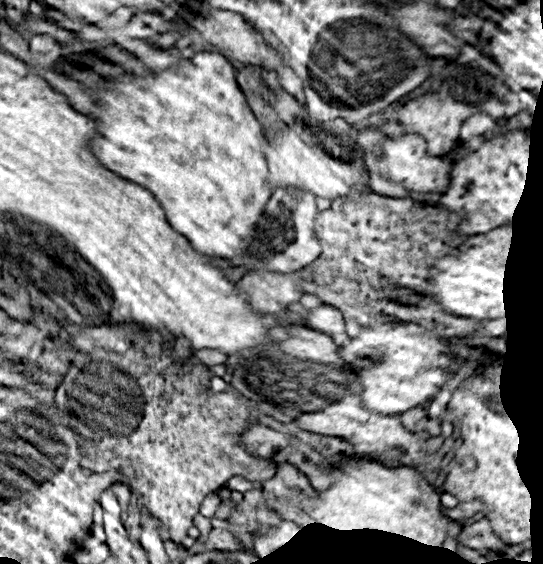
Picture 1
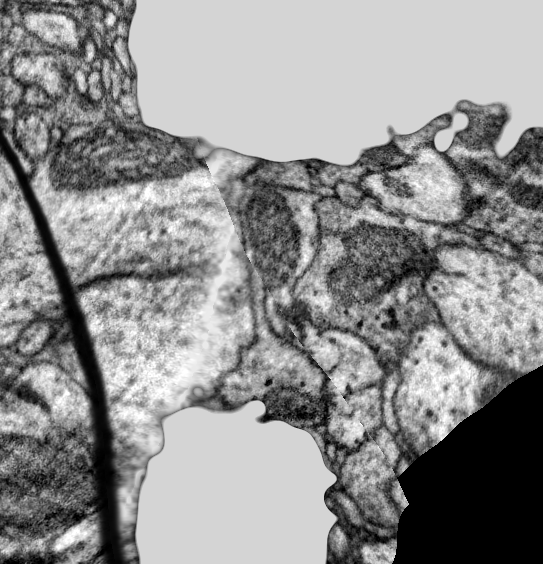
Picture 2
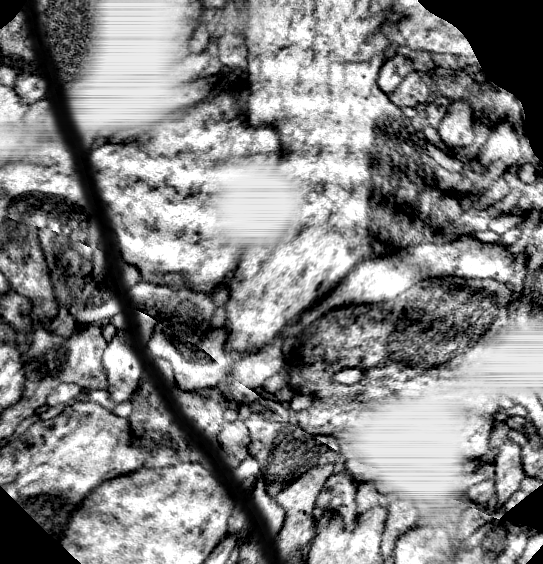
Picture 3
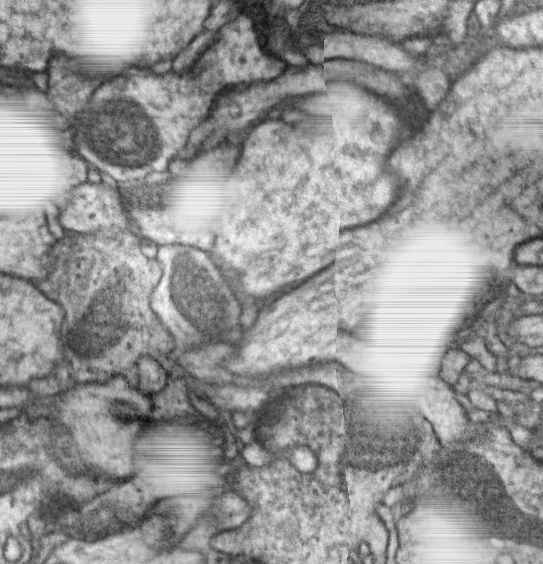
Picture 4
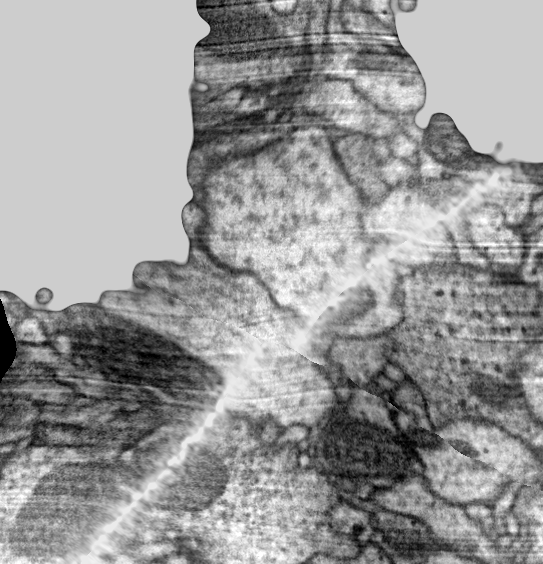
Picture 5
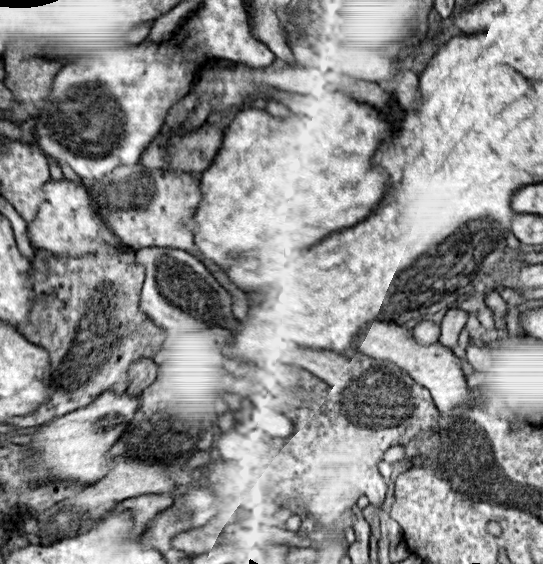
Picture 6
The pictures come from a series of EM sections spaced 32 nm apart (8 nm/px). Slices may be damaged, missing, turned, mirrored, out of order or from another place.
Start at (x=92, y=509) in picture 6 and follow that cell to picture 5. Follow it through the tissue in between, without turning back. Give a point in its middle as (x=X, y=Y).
(x=448, y=524)

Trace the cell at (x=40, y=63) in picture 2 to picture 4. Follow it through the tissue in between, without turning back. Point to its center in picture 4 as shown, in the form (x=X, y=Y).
(x=535, y=331)

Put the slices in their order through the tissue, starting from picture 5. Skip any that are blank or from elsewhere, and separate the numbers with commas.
5, 1, 3, 4, 6, 2

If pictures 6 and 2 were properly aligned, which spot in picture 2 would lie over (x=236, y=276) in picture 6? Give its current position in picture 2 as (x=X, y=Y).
(x=243, y=270)

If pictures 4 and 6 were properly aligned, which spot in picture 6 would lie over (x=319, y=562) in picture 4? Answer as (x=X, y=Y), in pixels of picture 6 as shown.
(x=315, y=481)

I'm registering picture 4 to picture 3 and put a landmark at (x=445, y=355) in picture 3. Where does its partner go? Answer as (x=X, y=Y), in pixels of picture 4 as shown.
(x=359, y=459)

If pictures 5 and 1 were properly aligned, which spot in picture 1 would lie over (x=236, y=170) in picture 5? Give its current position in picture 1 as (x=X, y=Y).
(x=137, y=91)

